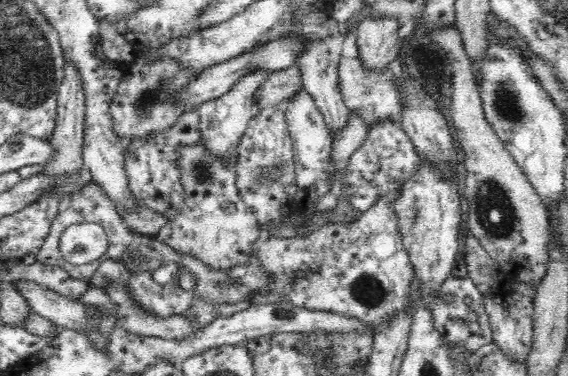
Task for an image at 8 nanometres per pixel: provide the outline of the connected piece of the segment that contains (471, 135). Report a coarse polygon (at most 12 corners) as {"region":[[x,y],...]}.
{"region":[[457,28],[451,65],[468,231],[511,280],[547,274],[548,210],[488,123]]}

